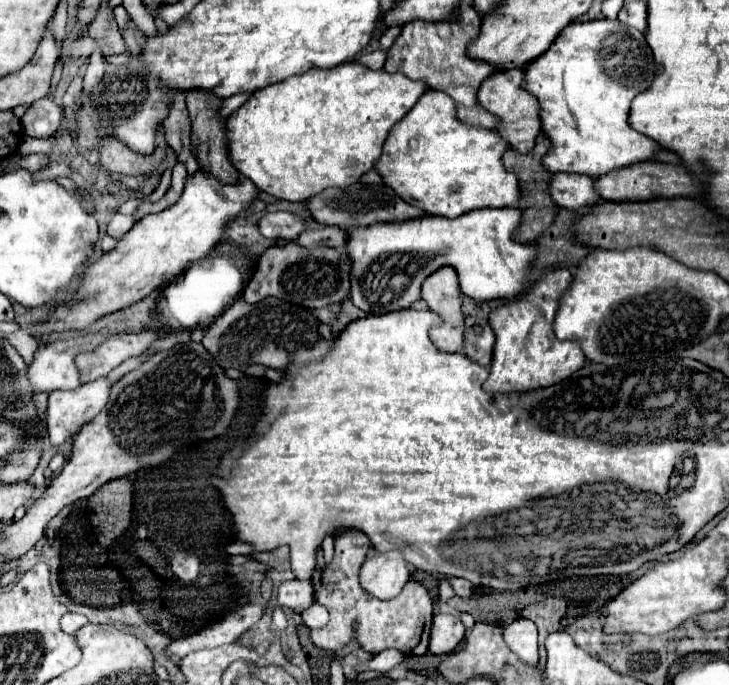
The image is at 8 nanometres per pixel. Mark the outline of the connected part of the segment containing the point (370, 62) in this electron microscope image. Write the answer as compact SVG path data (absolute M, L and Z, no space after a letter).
M375 50L375 52L371 52L371 54L363 54L361 58L359 58L359 62L363 64L363 66L369 66L369 68L373 68L373 70L379 70L379 68L383 68L383 64L385 64L385 52L381 52L381 50Z

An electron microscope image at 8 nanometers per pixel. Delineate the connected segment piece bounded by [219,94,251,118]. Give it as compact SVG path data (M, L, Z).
M237 94L237 96L231 96L231 98L223 100L223 104L221 104L221 108L219 108L219 116L221 116L221 118L227 118L227 116L233 114L249 96L251 96L251 94Z

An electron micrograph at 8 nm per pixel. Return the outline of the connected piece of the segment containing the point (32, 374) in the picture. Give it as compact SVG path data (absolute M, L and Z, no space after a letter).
M111 330L99 334L87 334L67 340L57 340L53 344L41 346L35 354L35 362L29 366L29 380L35 392L53 392L53 390L71 390L77 388L79 370L75 368L73 358L79 352L95 350L105 338L115 336Z

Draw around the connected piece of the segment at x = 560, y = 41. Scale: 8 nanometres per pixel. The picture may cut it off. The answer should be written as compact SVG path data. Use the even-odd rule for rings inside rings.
M619 20L573 22L555 38L545 54L525 66L523 86L539 102L539 120L551 142L543 166L555 172L575 172L597 178L605 172L651 160L659 148L629 124L631 100L651 86L653 52L645 36Z

